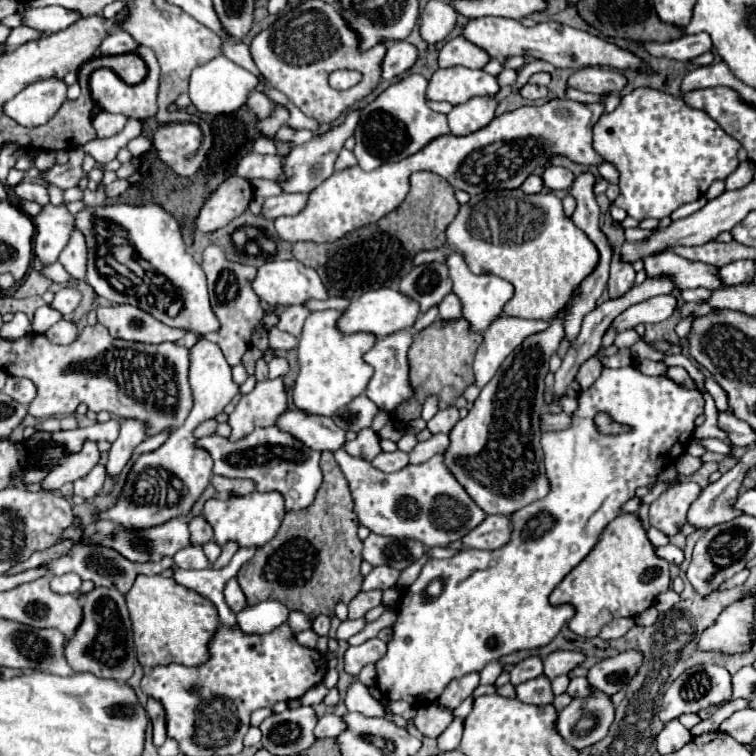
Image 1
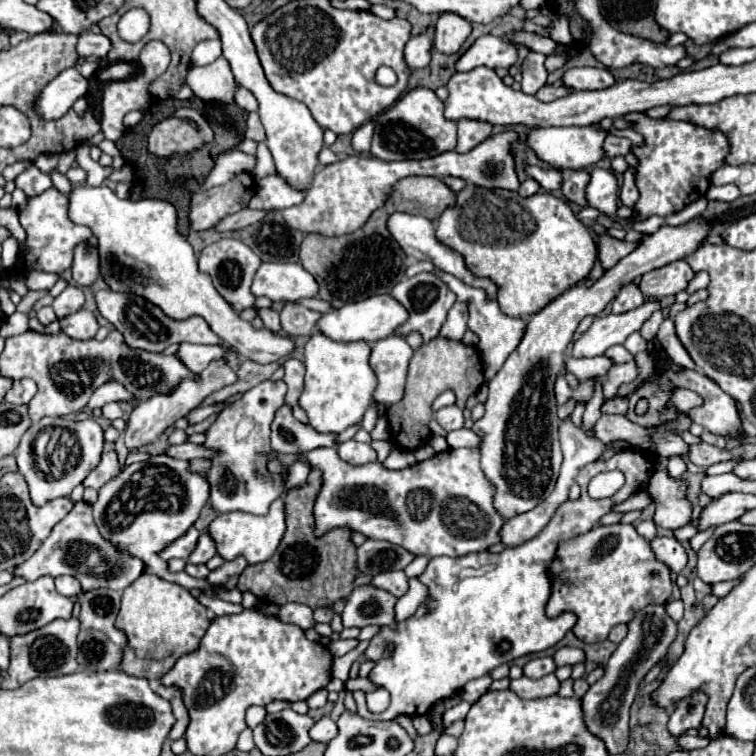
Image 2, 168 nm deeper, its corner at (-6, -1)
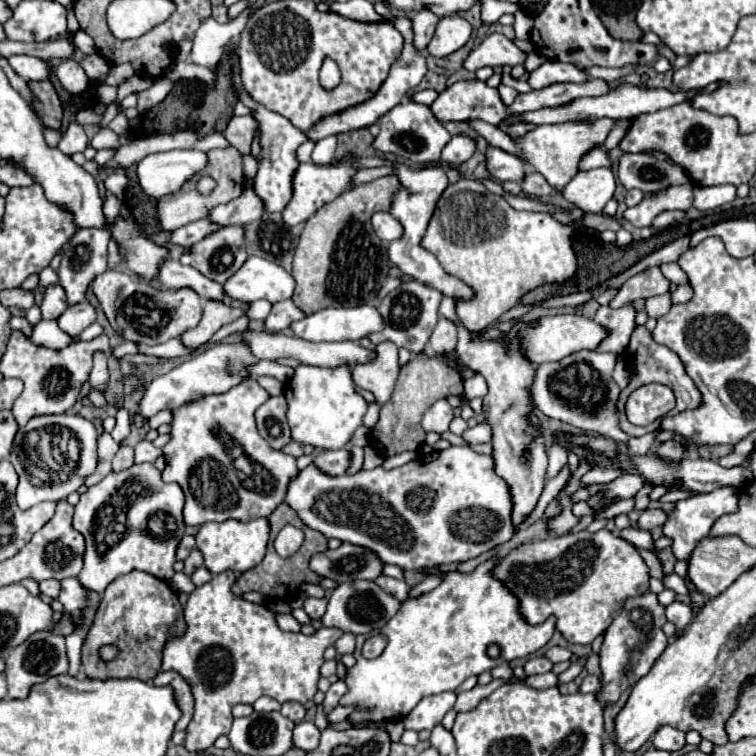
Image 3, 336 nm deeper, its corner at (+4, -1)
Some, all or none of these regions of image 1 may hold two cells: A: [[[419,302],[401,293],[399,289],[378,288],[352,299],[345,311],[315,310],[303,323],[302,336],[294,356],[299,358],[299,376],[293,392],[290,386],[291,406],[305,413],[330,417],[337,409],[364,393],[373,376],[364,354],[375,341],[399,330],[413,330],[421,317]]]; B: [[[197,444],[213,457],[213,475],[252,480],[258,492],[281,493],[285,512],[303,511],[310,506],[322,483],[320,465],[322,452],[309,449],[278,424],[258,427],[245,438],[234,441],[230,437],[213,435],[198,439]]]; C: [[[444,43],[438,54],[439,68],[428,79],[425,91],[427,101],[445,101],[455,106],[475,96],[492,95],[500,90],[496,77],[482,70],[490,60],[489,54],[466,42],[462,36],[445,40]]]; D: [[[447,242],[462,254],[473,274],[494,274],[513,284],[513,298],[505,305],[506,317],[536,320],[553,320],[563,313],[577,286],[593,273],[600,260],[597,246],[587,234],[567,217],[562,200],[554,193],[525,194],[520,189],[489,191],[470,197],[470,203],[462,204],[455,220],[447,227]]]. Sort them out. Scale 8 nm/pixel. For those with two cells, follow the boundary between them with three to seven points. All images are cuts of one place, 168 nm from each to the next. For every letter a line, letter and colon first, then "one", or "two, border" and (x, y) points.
A: two, border (343, 311), (336, 321), (336, 325), (342, 331), (370, 332), (377, 338)
B: one
C: two, border (439, 68), (463, 65), (465, 67), (481, 69)
D: one

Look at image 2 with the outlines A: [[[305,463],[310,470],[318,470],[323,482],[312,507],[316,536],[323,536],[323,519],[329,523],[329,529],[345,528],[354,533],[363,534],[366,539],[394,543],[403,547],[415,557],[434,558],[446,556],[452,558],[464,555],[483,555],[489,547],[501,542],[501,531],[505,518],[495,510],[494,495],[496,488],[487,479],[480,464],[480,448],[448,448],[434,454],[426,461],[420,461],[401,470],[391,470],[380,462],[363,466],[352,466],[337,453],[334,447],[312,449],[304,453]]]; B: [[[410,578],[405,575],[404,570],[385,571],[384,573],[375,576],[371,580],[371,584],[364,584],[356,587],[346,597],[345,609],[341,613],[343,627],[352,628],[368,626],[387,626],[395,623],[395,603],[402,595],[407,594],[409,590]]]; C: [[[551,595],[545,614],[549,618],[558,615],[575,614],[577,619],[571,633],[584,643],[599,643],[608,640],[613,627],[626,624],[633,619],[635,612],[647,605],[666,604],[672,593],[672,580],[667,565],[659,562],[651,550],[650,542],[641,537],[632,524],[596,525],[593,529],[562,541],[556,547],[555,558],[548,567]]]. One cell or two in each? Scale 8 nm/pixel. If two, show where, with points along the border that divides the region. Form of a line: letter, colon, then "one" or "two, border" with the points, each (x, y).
A: one
B: two, border (369, 584), (389, 590), (397, 598)
C: one

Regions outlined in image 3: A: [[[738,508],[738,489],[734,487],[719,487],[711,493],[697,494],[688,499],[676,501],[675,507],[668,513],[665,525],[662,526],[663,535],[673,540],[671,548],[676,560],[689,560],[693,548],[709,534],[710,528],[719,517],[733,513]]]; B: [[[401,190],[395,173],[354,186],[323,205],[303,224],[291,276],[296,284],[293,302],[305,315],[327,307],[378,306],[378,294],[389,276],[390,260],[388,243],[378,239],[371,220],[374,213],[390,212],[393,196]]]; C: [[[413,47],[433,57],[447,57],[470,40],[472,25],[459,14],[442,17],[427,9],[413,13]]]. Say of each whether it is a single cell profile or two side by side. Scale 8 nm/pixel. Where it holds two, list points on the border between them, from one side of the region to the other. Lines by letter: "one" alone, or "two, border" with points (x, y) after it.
A: one
B: one
C: two, border (440, 18), (435, 25), (430, 41), (426, 45), (426, 51)

